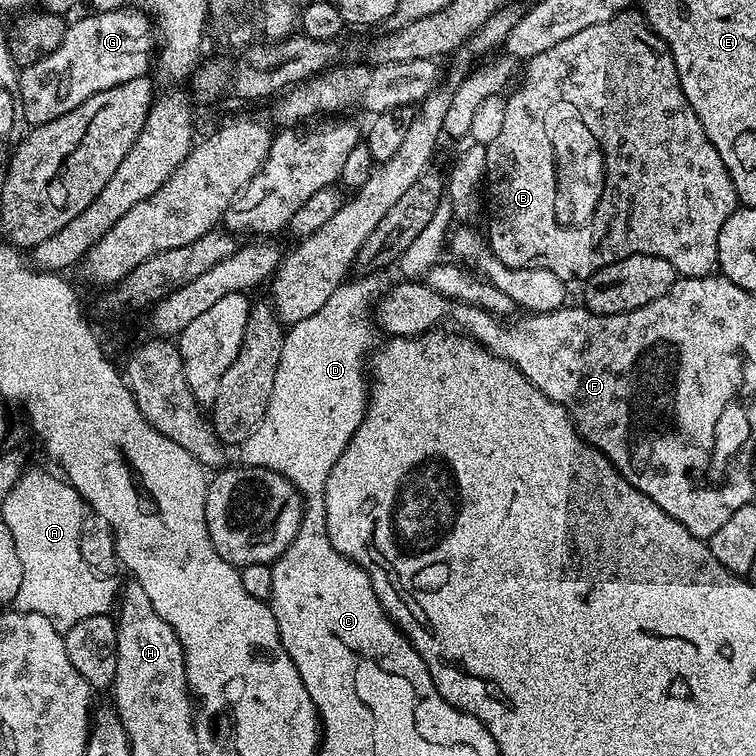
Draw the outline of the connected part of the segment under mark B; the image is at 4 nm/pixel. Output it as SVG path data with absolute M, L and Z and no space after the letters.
M625 10L614 18L598 22L594 26L586 26L584 30L578 30L578 34L570 34L570 38L562 38L562 42L550 46L550 50L542 50L542 54L533 56L527 61L525 68L528 69L524 72L524 81L509 98L496 137L486 144L486 240L492 249L492 255L498 257L508 268L545 268L558 274L566 282L576 279L583 282L602 270L602 266L610 266L627 256L666 258L666 262L673 264L677 273L684 278L709 275L717 267L718 234L722 234L726 218L730 218L730 214L738 207L734 182L682 90L671 48L651 28L644 19L643 12Z

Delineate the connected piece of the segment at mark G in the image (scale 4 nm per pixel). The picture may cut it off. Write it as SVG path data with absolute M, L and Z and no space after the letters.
M133 8L96 12L74 21L66 27L60 45L45 51L19 73L18 108L21 113L24 111L28 126L54 122L54 118L70 114L70 110L82 106L88 98L94 98L94 94L110 90L110 86L149 75L148 59L154 56L154 24L147 15L144 17Z

